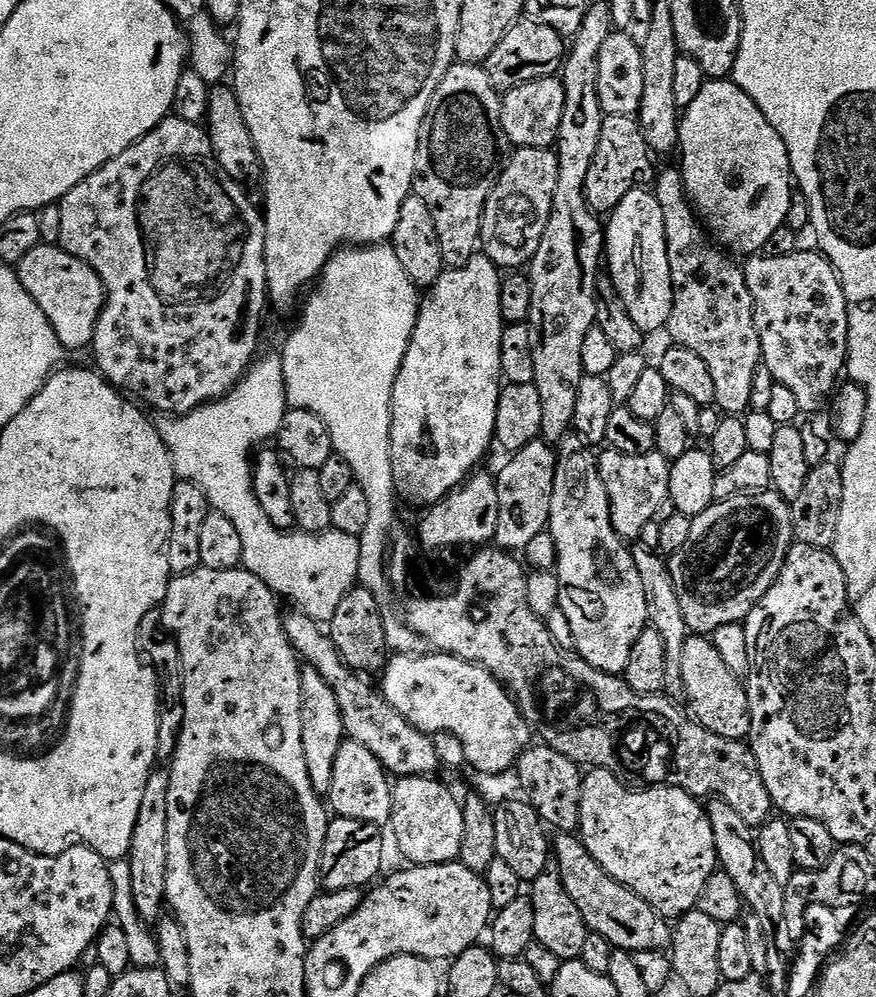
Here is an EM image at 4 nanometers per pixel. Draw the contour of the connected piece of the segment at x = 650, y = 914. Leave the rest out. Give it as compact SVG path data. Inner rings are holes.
M559 833L555 838L552 842L554 864L565 892L578 906L591 933L602 936L613 949L631 954L648 950L663 951L671 945L673 931L669 921L638 897L632 889L608 875L599 862L587 852L577 835Z

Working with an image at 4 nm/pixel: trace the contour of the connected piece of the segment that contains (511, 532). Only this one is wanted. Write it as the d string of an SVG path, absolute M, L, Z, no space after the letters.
M535 440L513 453L497 474L499 518L494 542L503 551L525 551L534 538L548 528L553 482L558 467L558 456L554 452L555 449L547 441Z

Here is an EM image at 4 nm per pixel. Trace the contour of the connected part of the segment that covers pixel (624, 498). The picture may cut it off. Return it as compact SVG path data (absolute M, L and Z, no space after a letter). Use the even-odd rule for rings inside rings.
M609 448L602 451L596 461L611 506L611 524L622 540L635 541L657 514L662 502L668 500L671 461L657 451L644 455L626 455Z

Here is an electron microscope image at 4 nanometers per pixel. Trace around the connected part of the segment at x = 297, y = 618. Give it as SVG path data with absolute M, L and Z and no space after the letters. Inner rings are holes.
M292 611L284 616L288 641L292 643L297 657L307 667L318 670L326 686L334 690L334 698L338 698L338 710L342 710L345 737L366 746L366 750L370 750L370 754L374 754L374 758L378 758L380 765L393 777L432 776L435 768L441 767L438 754L432 745L432 736L410 726L410 722L406 722L406 718L402 718L398 710L391 708L377 689L375 692L368 685L371 683L367 679L347 668L334 646L331 635L321 625L310 619L305 612Z

